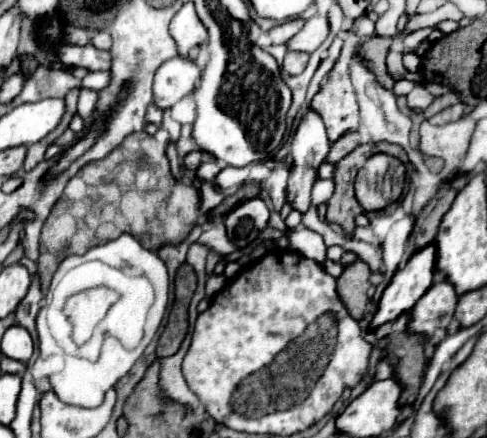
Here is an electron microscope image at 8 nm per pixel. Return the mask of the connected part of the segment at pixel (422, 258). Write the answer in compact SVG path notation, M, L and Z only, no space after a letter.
M435 243L413 253L413 257L401 267L389 287L383 291L379 309L371 321L371 329L397 319L399 315L411 311L421 295L433 285L435 277Z

